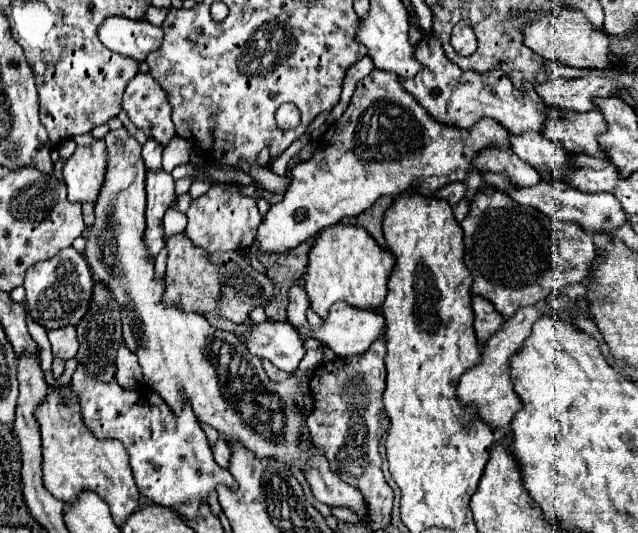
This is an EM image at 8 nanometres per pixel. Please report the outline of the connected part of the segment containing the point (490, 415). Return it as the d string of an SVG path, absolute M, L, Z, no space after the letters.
M535 306L519 308L515 312L515 316L511 316L511 320L507 318L501 324L501 328L495 334L491 334L491 338L483 344L481 362L475 364L473 368L465 370L465 374L459 380L459 386L457 386L459 404L461 406L475 406L477 418L483 420L491 428L509 426L509 420L519 412L519 408L523 408L523 402L519 400L519 396L515 396L515 390L513 390L513 384L511 384L509 358L521 348L523 338L527 338L531 334L531 326L543 314L545 314L545 310L539 310Z

